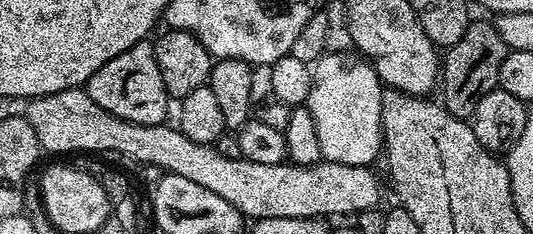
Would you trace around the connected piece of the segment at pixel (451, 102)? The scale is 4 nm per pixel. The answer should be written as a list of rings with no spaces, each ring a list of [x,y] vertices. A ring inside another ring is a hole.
[[[471,21],[464,36],[460,36],[460,40],[456,40],[456,44],[452,44],[445,51],[440,62],[441,101],[449,114],[463,120],[473,119],[476,104],[480,104],[480,100],[484,100],[488,92],[499,89],[500,64],[504,64],[507,53],[508,48],[500,32],[496,32],[493,21]]]

